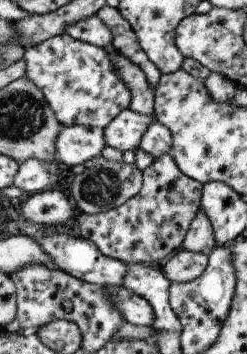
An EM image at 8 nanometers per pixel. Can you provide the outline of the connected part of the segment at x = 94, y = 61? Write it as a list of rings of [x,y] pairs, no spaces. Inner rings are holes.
[[[66,32],[28,48],[24,53],[24,60],[27,62],[25,76],[43,89],[48,104],[51,104],[58,120],[65,127],[84,125],[105,129],[123,110],[131,108],[131,90],[119,76],[117,68],[110,58],[110,53],[105,48],[78,40]]]

